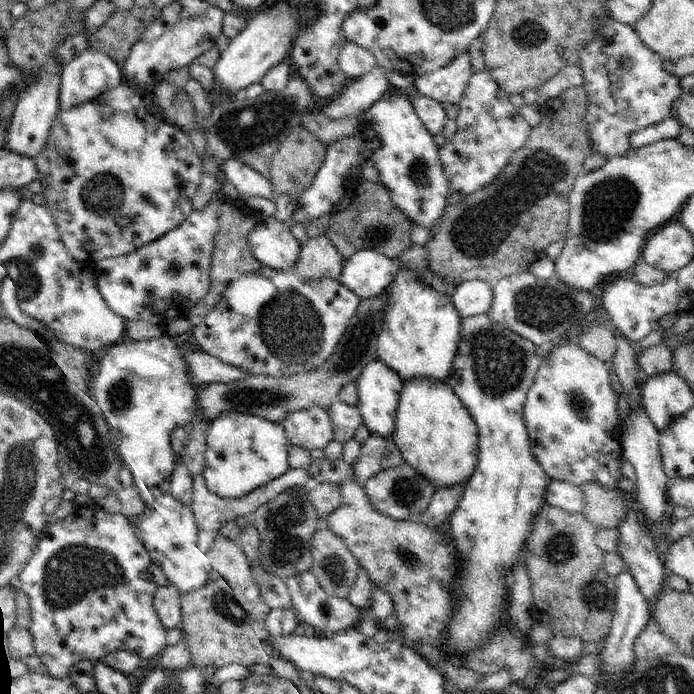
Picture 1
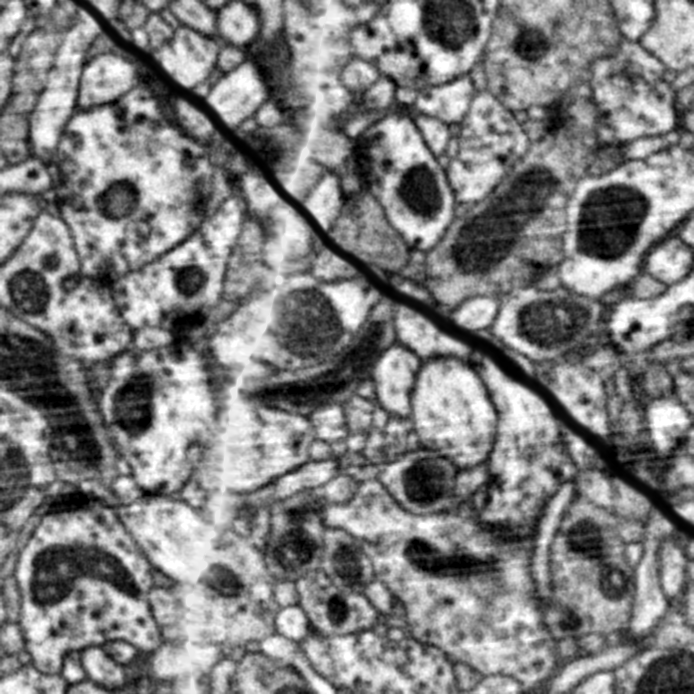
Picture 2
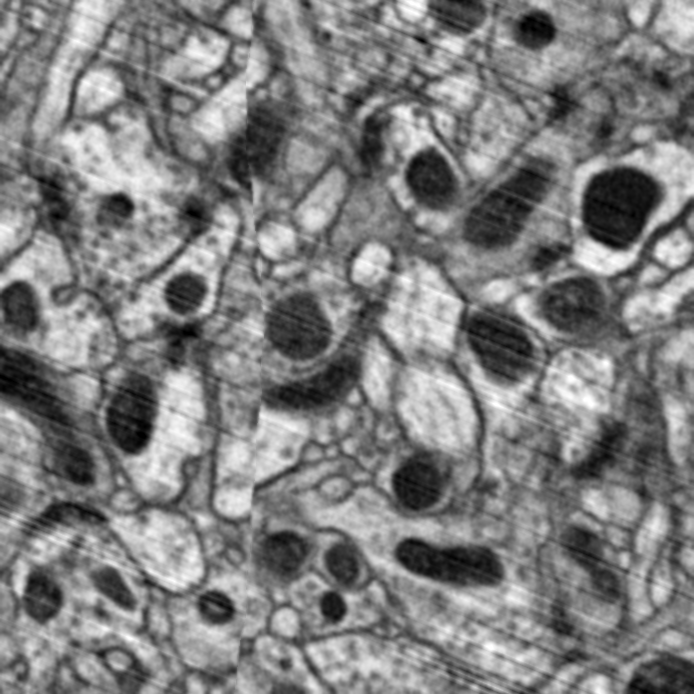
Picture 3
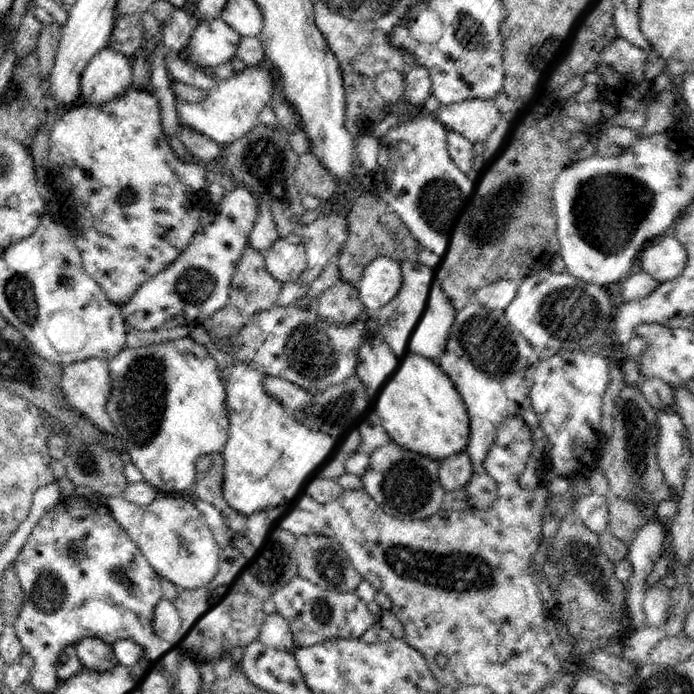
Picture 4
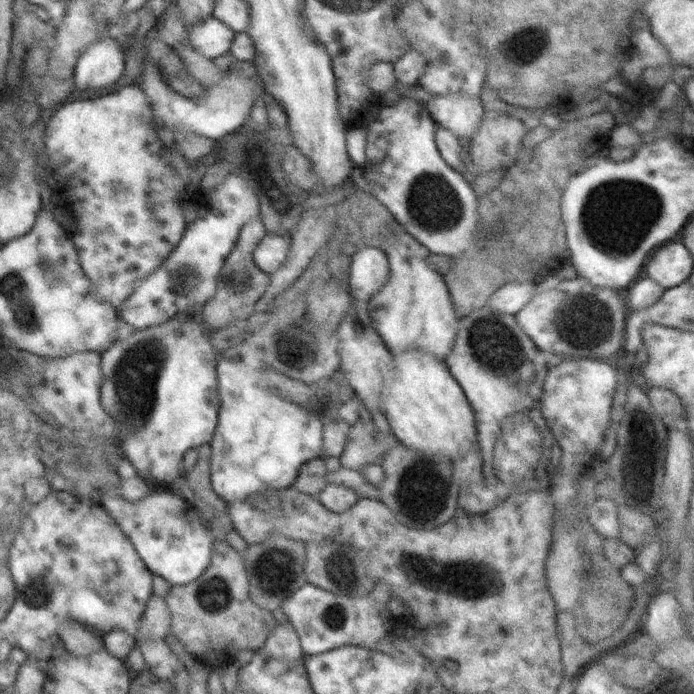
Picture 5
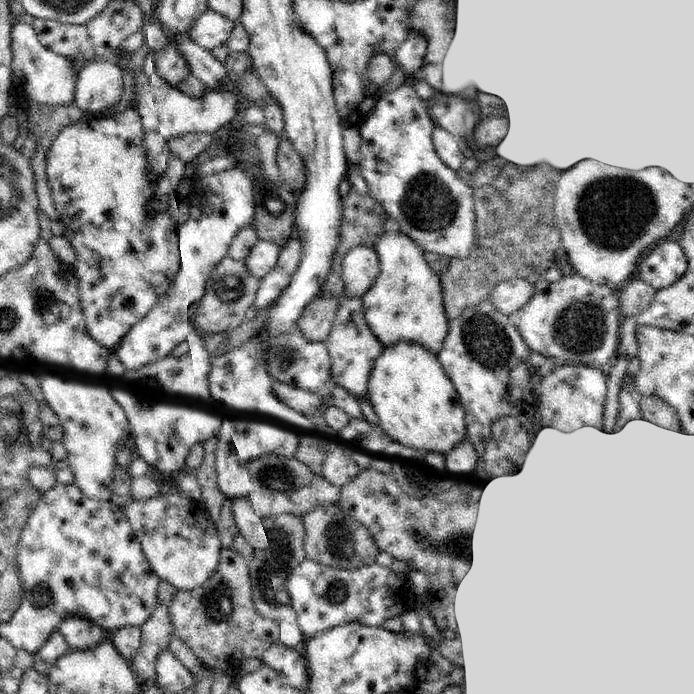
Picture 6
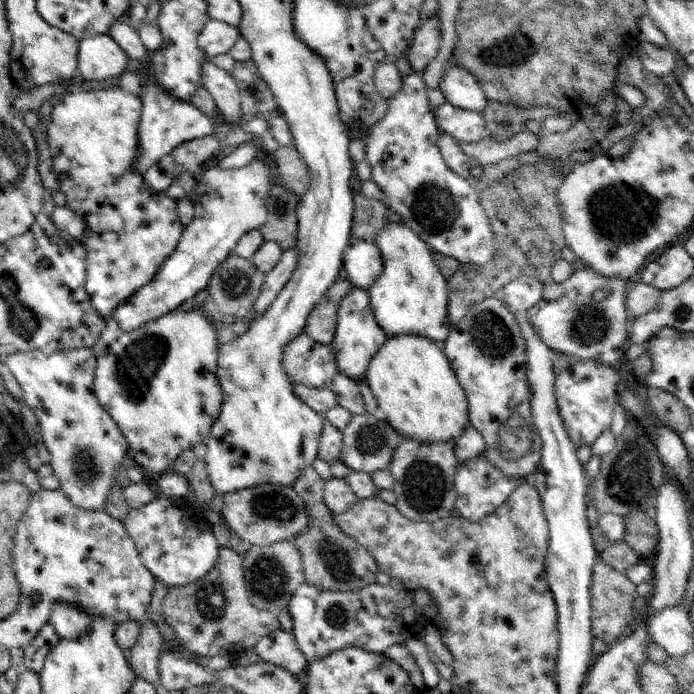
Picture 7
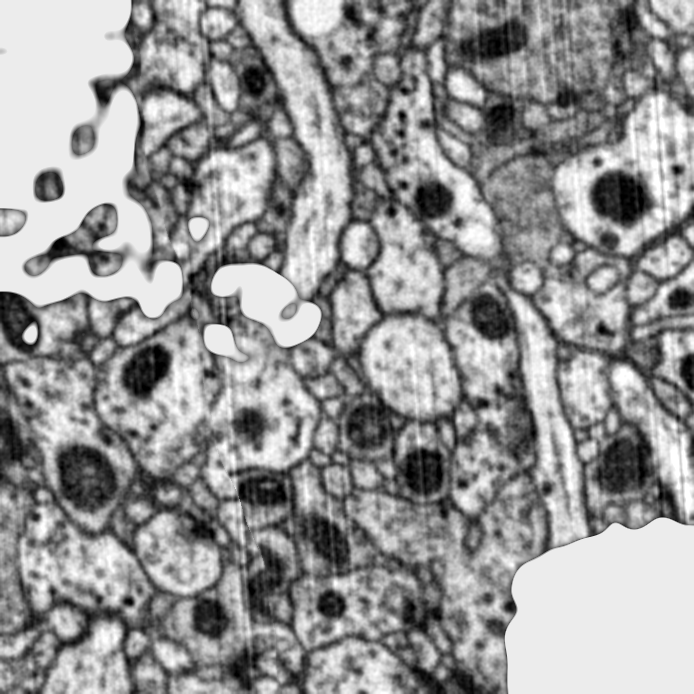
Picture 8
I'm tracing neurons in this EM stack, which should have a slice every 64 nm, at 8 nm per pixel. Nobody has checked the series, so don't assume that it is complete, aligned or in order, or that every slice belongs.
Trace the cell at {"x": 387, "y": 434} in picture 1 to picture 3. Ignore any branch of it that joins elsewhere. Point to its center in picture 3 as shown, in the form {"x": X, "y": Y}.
{"x": 380, "y": 366}

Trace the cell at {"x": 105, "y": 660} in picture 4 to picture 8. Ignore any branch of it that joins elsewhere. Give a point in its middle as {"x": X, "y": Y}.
{"x": 69, "y": 623}

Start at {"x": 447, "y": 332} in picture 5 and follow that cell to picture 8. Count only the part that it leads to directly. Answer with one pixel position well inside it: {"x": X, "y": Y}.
{"x": 406, "y": 278}

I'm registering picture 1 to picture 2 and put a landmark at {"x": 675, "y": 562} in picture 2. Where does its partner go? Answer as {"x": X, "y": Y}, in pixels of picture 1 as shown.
{"x": 654, "y": 572}

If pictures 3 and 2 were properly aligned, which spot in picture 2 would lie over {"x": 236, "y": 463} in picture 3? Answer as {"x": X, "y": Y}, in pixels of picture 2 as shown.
{"x": 243, "y": 434}

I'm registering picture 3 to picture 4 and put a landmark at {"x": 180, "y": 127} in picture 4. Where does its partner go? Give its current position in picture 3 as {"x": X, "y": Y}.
{"x": 172, "y": 135}

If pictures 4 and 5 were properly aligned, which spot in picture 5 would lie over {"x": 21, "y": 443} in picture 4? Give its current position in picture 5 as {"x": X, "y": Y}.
{"x": 14, "y": 439}

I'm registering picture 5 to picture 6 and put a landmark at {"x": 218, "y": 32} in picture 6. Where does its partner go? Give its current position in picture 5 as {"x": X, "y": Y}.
{"x": 222, "y": 41}

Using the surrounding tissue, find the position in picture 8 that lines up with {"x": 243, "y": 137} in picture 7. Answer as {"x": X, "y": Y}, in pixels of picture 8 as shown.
{"x": 240, "y": 124}

